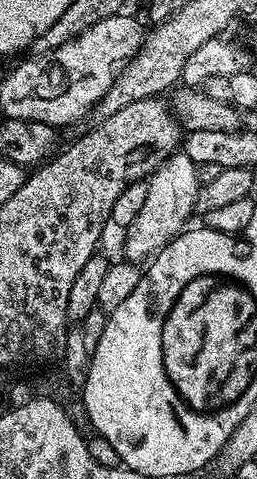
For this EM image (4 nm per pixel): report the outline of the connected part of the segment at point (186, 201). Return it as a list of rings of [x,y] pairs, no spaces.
[[[181,150],[169,157],[156,172],[152,172],[147,180],[149,195],[137,218],[133,218],[131,225],[125,229],[124,236],[127,237],[123,240],[123,252],[127,256],[124,257],[131,262],[150,261],[156,252],[184,231],[189,224],[187,219],[196,215],[195,203],[200,187],[196,165]]]

